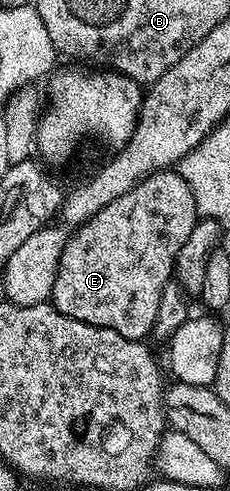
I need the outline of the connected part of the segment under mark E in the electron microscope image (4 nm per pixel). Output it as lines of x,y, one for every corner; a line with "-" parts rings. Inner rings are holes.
178,170
158,171
145,177
136,187
129,189
129,193
121,193
121,197
109,201
105,209
68,234
57,265
50,302
61,313
77,321
113,329
126,339
146,340
146,335
150,336
155,329
161,293
165,293
165,285
172,282
177,253
181,253
181,245
185,245
199,220
193,189
189,189
185,177
181,177

